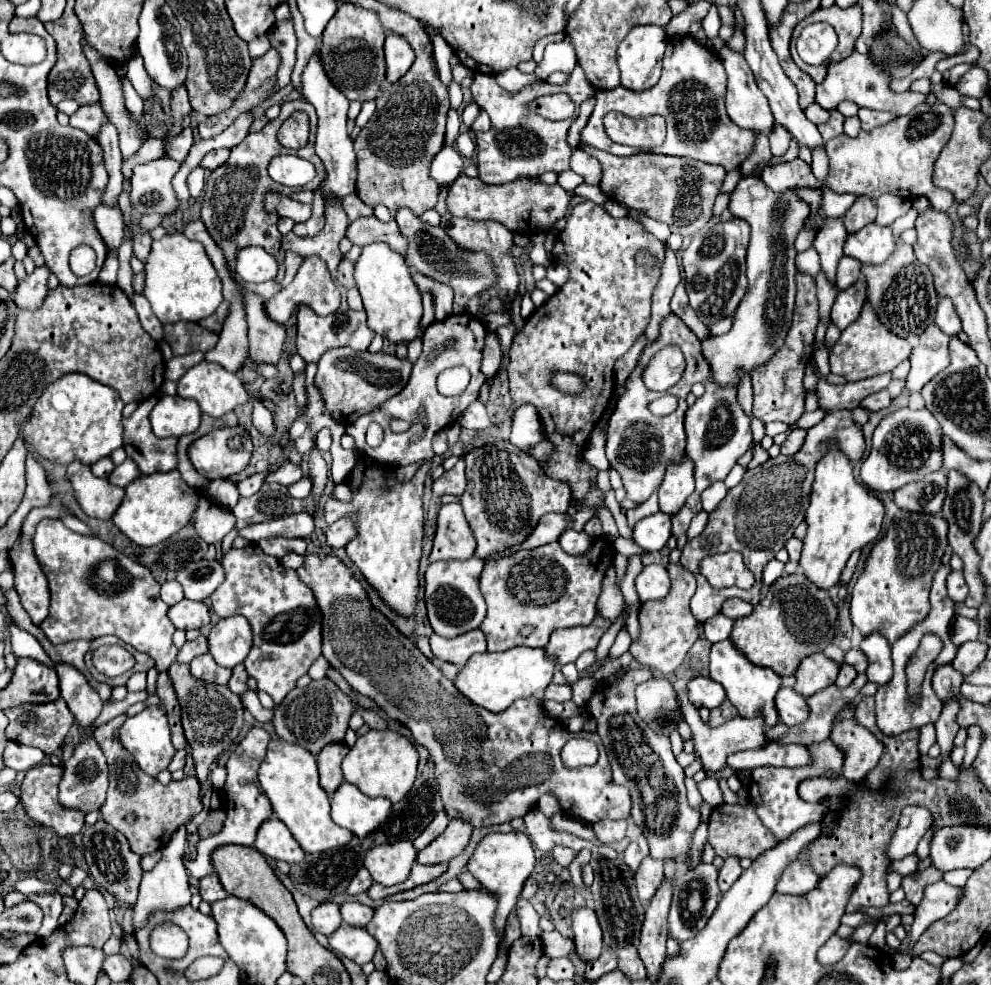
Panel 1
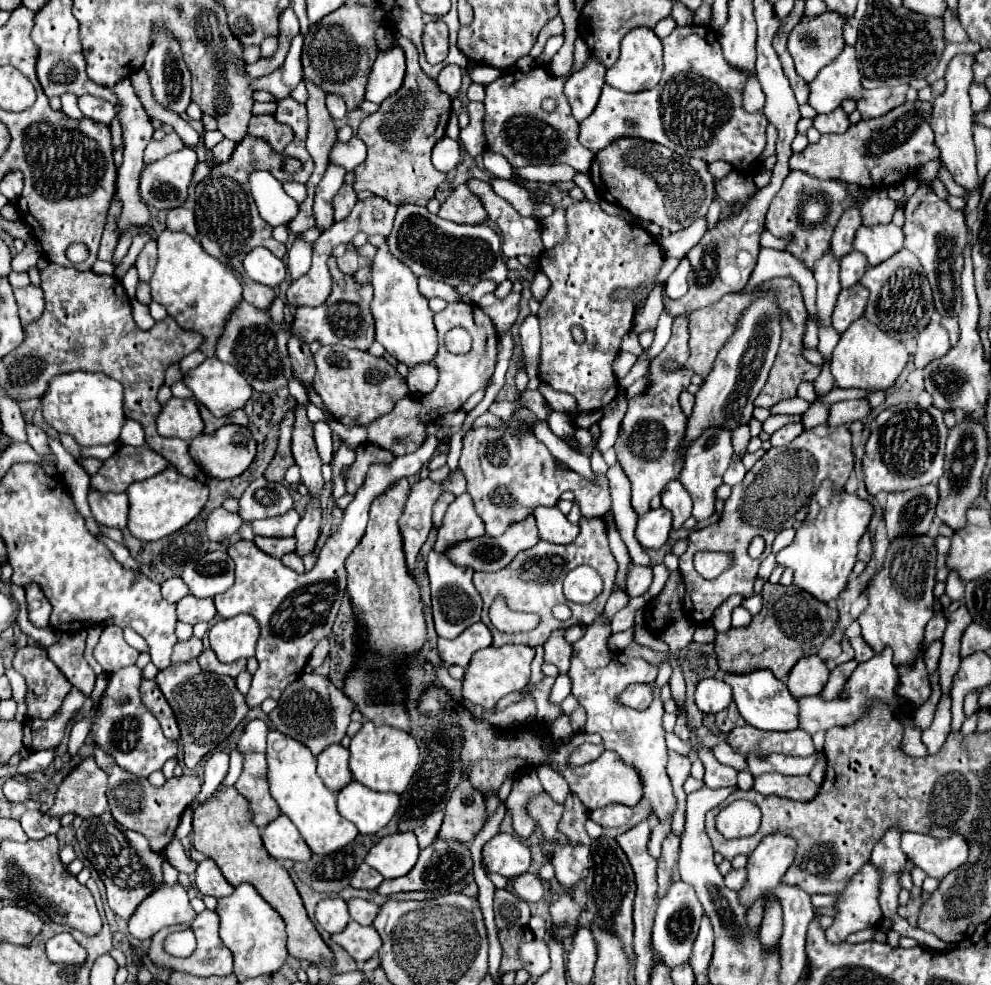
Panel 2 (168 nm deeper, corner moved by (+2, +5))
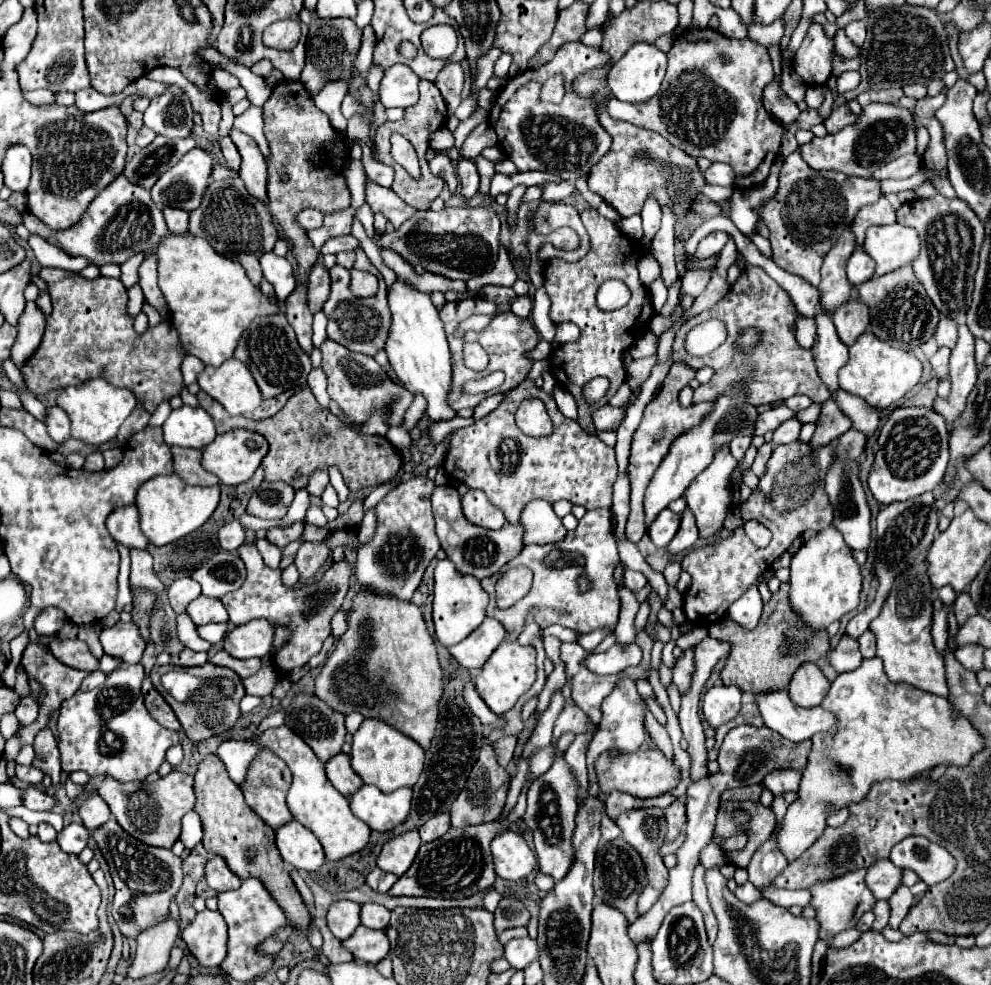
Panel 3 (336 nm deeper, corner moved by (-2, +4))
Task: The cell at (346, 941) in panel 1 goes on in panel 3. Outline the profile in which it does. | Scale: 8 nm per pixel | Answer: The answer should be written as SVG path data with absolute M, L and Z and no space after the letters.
M363 925L357 927L357 931L343 941L343 945L353 953L355 959L361 959L365 963L379 963L389 953L389 941L385 931L367 929Z

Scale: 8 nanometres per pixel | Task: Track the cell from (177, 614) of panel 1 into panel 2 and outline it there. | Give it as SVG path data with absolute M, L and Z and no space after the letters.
M185 596L183 600L177 602L177 620L187 622L187 624L197 624L197 622L211 622L215 618L217 610L211 598L195 598L195 596Z

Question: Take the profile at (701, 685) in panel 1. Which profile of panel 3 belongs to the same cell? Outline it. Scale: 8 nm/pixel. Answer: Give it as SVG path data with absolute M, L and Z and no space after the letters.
M717 685L717 687L711 687L703 697L703 715L713 729L735 719L739 711L741 711L741 689L739 687Z

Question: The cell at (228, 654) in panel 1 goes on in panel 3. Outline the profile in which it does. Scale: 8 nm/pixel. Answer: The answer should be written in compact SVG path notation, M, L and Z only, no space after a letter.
M255 619L245 625L233 627L223 641L223 649L237 659L251 659L271 653L271 643L273 625L263 619Z

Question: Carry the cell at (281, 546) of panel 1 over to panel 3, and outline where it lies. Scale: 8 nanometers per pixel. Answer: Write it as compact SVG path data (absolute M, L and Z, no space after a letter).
M257 539L255 545L257 545L263 561L265 561L271 569L277 569L277 567L279 567L279 561L281 561L281 551L279 551L279 547L271 545L267 539Z

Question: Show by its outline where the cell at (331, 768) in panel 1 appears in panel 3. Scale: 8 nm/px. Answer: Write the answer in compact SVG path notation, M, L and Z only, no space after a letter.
M337 753L335 757L331 757L331 761L327 761L327 777L331 781L331 785L343 795L343 797L351 797L355 795L361 787L363 781L361 777L351 769L351 761L349 755L345 753Z

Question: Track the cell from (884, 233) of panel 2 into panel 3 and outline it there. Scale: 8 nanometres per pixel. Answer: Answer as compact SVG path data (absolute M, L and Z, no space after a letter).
M899 223L871 227L867 229L863 249L877 263L875 275L883 275L913 263L913 259L919 255L919 235L915 229Z

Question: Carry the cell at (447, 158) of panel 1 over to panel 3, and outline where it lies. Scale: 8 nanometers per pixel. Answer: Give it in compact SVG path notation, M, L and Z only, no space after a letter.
M435 155L435 159L429 163L431 167L431 173L439 175L449 187L457 185L457 179L455 179L455 169L451 165L451 159L447 155Z

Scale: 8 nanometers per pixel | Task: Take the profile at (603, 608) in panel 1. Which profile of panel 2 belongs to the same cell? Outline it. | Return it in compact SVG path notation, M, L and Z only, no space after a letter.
M601 614L595 624L587 626L585 636L573 644L575 656L571 658L569 676L573 680L571 694L587 712L587 732L595 732L603 738L603 746L619 754L625 764L631 764L643 780L643 798L649 802L651 812L659 822L669 820L675 814L677 798L673 796L671 780L667 776L667 746L665 746L665 728L663 718L651 718L651 714L641 714L617 702L619 694L631 682L649 682L653 684L659 668L649 664L643 658L631 658L623 652L609 652L607 638L611 636L609 620Z

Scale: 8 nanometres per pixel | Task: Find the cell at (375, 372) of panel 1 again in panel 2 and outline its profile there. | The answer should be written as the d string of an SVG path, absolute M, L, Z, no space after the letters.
M321 346L315 354L315 392L325 408L345 426L365 426L383 414L389 414L395 402L409 394L405 378L383 356L345 346Z

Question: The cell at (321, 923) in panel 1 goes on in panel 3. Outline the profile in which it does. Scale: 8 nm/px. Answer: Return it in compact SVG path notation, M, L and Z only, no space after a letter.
M353 901L333 903L327 913L327 925L329 925L331 933L341 941L351 937L355 933L355 929L361 925L359 911L361 911L361 905L353 903Z

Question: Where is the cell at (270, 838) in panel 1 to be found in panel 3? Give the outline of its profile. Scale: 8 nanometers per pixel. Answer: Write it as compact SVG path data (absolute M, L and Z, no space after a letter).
M291 821L277 829L277 849L283 861L295 869L317 871L325 863L319 839L299 821Z

